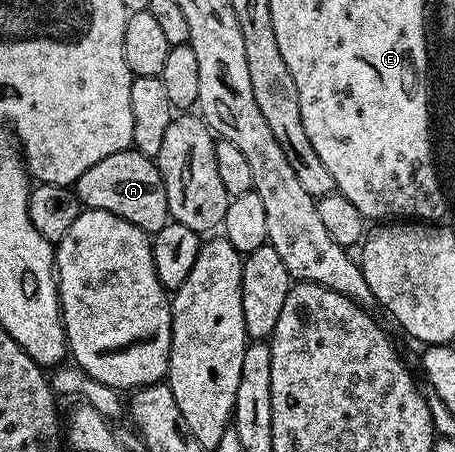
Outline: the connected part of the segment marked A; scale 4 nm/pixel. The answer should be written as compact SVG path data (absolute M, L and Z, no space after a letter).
M135 147L123 149L114 155L106 155L106 159L102 159L102 163L94 163L94 167L90 167L90 171L82 171L74 188L76 198L80 200L84 209L110 211L114 215L134 223L139 229L145 230L149 234L155 235L158 231L162 231L162 227L166 227L170 220L166 203L166 187L160 169L153 158L142 155Z

